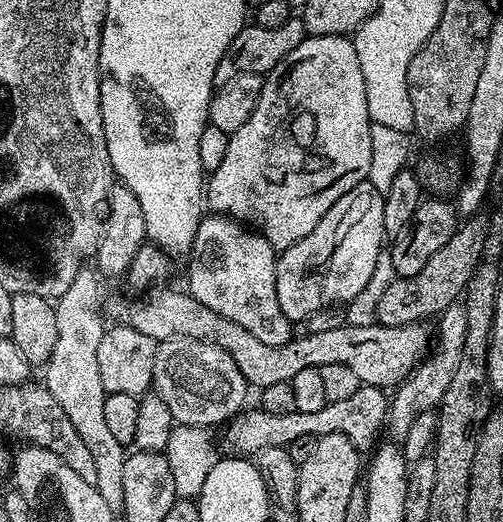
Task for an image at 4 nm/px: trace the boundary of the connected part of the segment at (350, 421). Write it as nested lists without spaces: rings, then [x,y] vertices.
[[[361,385],[357,393],[352,393],[342,401],[327,402],[325,409],[318,413],[265,413],[261,409],[244,410],[235,416],[222,428],[223,443],[228,447],[230,454],[235,457],[254,457],[261,449],[287,447],[297,437],[302,435],[321,436],[329,433],[341,433],[353,441],[353,445],[360,449],[374,448],[387,422],[389,410],[389,395],[384,388]]]

